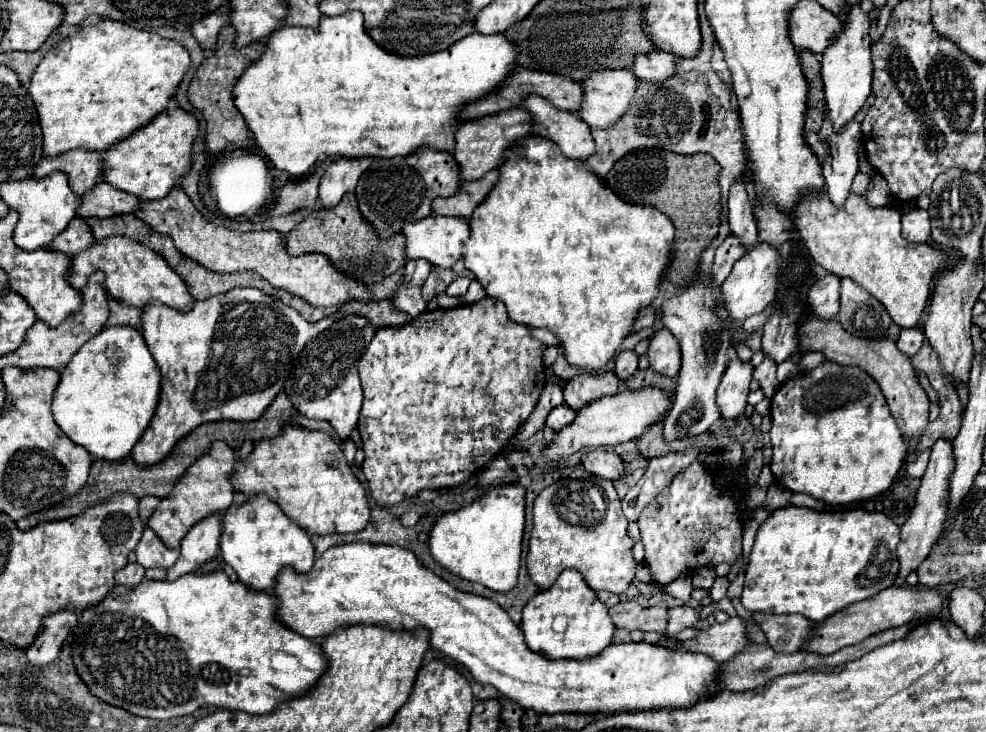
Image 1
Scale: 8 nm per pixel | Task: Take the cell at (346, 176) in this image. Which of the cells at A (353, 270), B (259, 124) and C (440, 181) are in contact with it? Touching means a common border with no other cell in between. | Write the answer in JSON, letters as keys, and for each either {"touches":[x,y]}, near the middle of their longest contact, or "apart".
{"A":{"touches":[337,203]},"B":{"touches":[353,158]},"C":{"touches":[362,174]}}

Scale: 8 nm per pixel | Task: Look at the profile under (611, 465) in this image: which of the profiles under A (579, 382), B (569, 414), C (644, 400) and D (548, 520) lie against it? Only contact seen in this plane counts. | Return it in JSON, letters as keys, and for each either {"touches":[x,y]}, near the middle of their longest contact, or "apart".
{"A":"apart","B":"apart","C":{"touches":[603,447]},"D":{"touches":[595,475]}}

